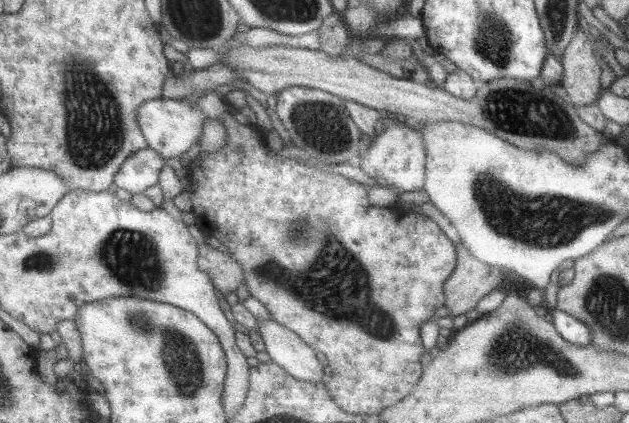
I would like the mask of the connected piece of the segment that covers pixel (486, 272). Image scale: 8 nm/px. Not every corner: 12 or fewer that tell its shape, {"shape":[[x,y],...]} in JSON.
{"shape":[[453,246],[456,265],[443,285],[452,317],[474,309],[507,280],[499,268]]}

